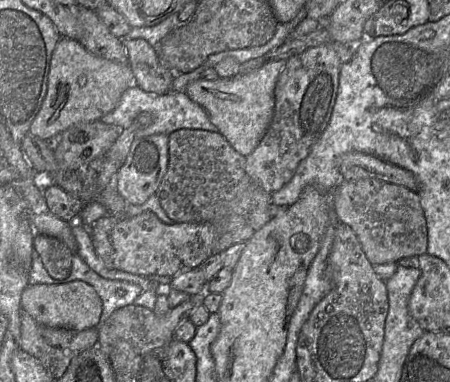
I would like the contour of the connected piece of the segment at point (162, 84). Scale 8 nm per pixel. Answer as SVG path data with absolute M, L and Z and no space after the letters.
M142 38L120 39L123 41L127 63L134 76L134 85L144 92L169 92L175 72L160 64L156 47Z

